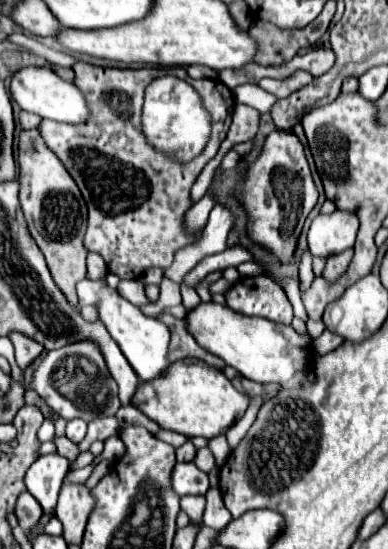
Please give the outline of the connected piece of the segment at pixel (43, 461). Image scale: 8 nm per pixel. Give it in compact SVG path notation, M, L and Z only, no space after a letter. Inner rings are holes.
M46 454L46 456L40 456L28 468L28 472L24 476L26 490L40 502L40 506L46 512L54 512L54 508L56 508L62 478L70 470L68 466L70 466L70 462L64 456Z

